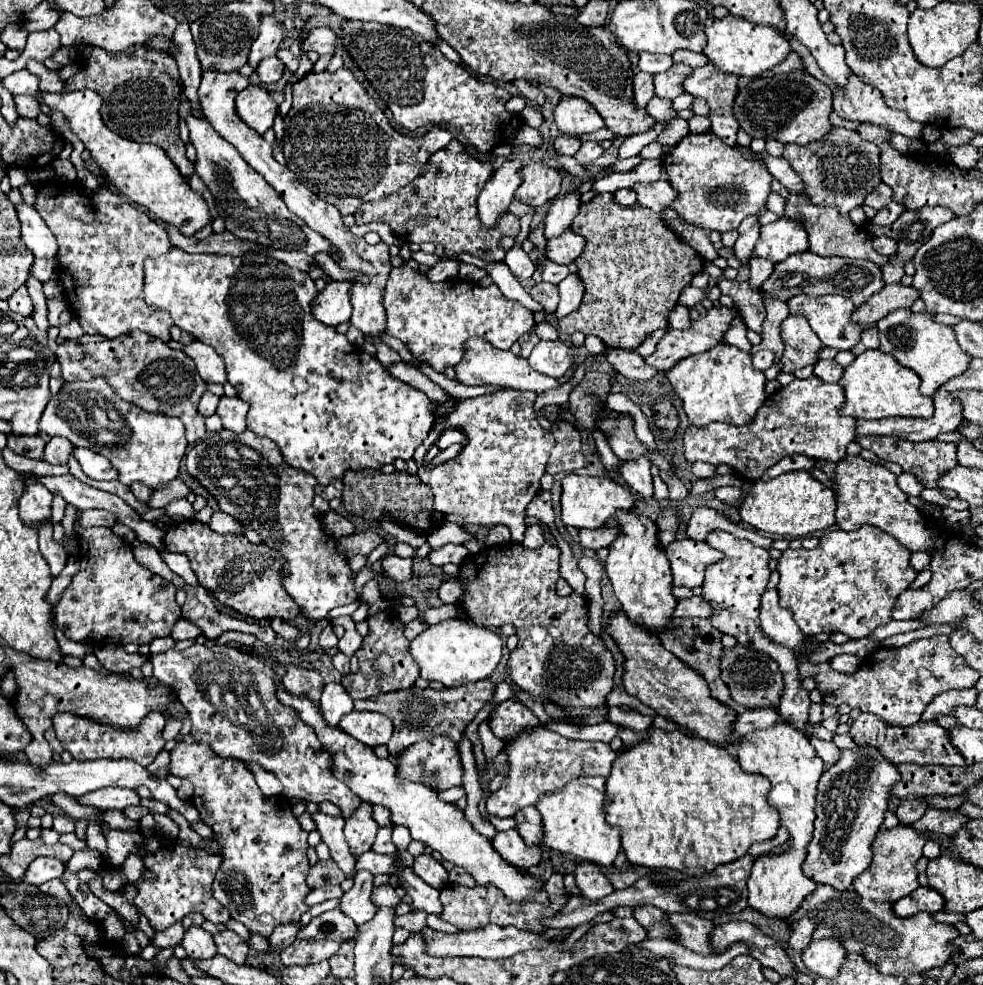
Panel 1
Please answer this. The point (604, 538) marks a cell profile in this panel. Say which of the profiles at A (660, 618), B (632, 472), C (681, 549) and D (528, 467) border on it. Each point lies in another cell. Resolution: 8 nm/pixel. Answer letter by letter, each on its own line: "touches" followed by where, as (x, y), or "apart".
A: touches (617, 537)
B: apart
C: apart
D: apart

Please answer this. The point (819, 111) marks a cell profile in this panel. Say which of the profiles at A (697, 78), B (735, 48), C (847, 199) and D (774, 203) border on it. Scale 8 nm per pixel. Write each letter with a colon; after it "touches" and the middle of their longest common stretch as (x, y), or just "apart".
A: touches (734, 103)
B: touches (749, 77)
C: touches (808, 143)
D: apart

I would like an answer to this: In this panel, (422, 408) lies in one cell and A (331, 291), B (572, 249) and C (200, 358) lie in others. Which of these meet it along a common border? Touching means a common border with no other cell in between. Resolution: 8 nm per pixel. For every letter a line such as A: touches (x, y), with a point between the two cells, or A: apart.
A: touches (314, 315)
B: apart
C: touches (216, 353)

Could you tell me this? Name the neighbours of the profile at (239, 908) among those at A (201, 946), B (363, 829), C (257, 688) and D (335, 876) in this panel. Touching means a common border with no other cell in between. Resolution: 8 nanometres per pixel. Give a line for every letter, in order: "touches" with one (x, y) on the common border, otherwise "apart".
A: apart
B: apart
C: touches (216, 753)
D: touches (305, 878)

